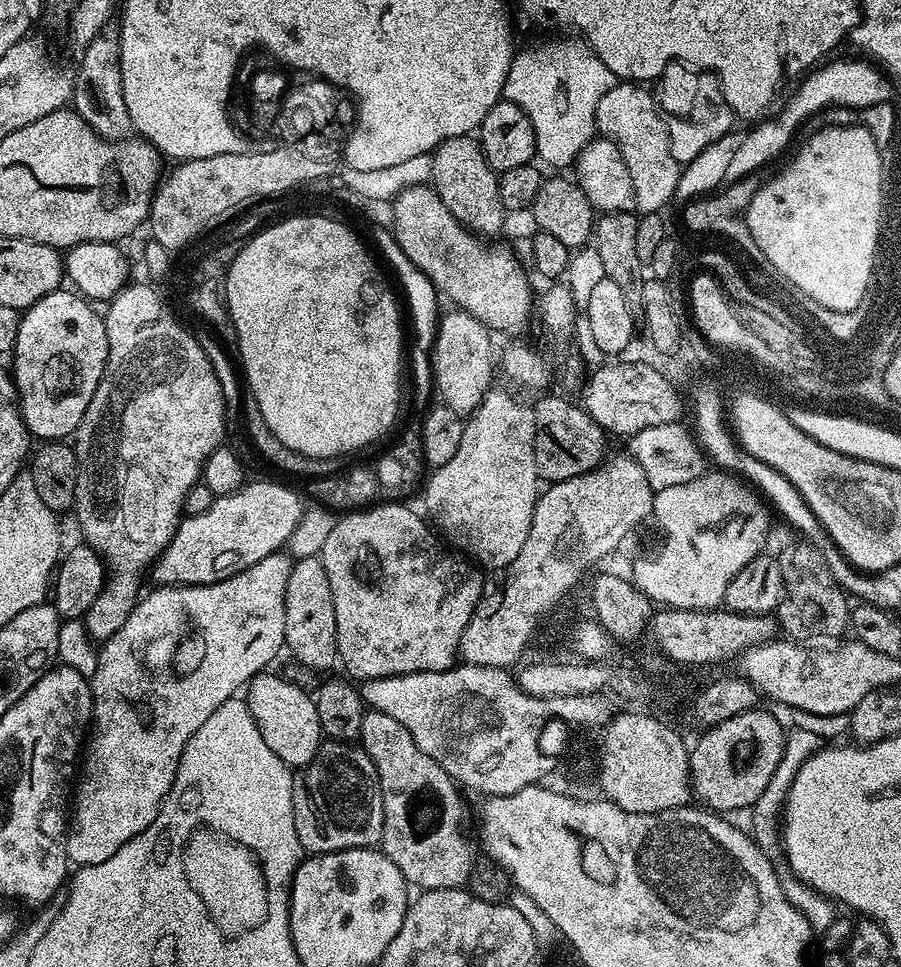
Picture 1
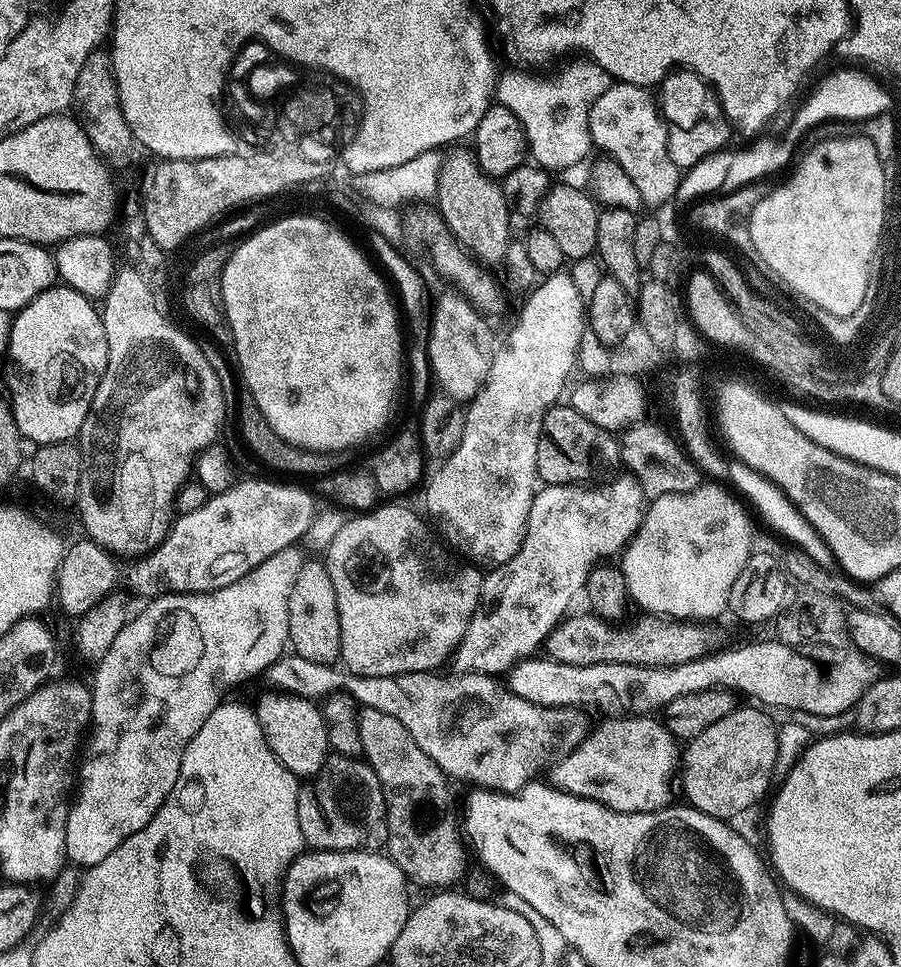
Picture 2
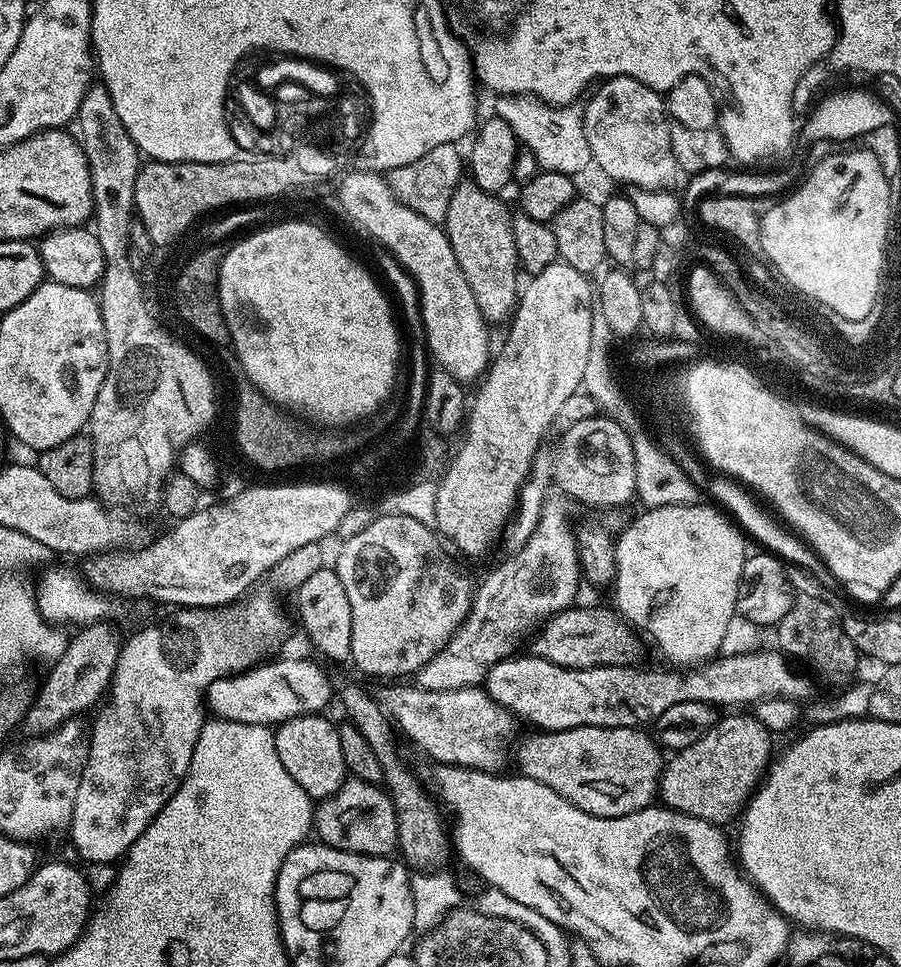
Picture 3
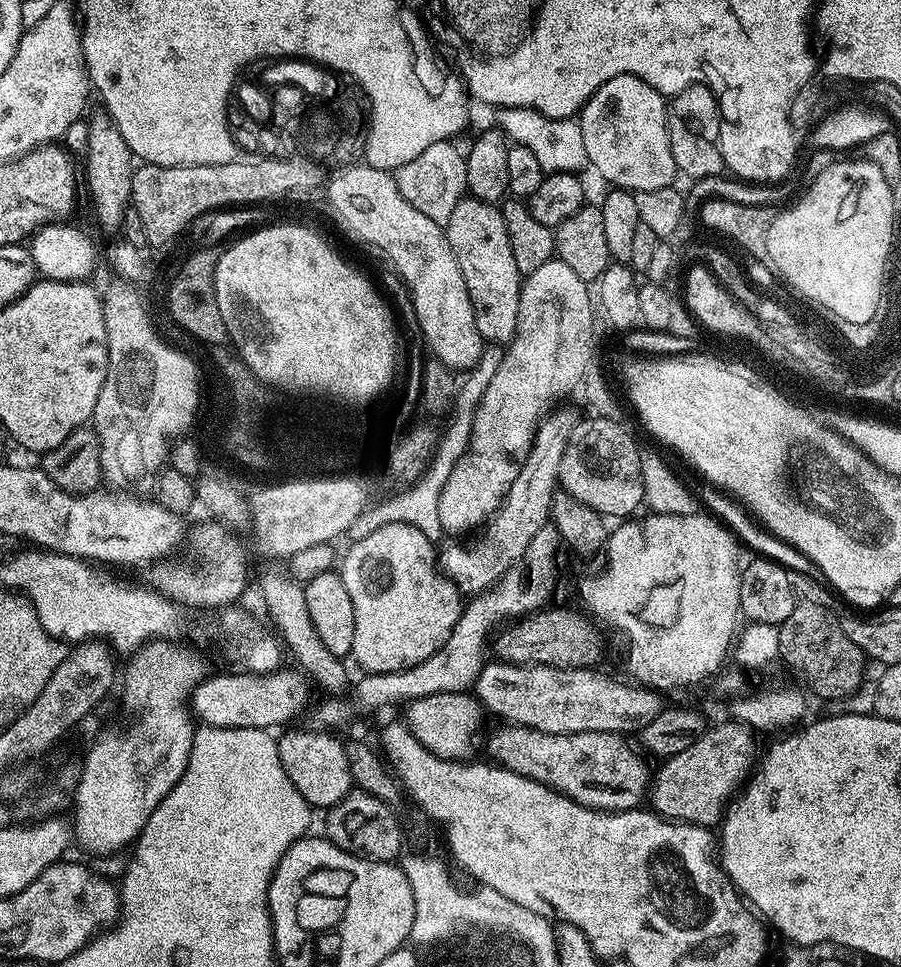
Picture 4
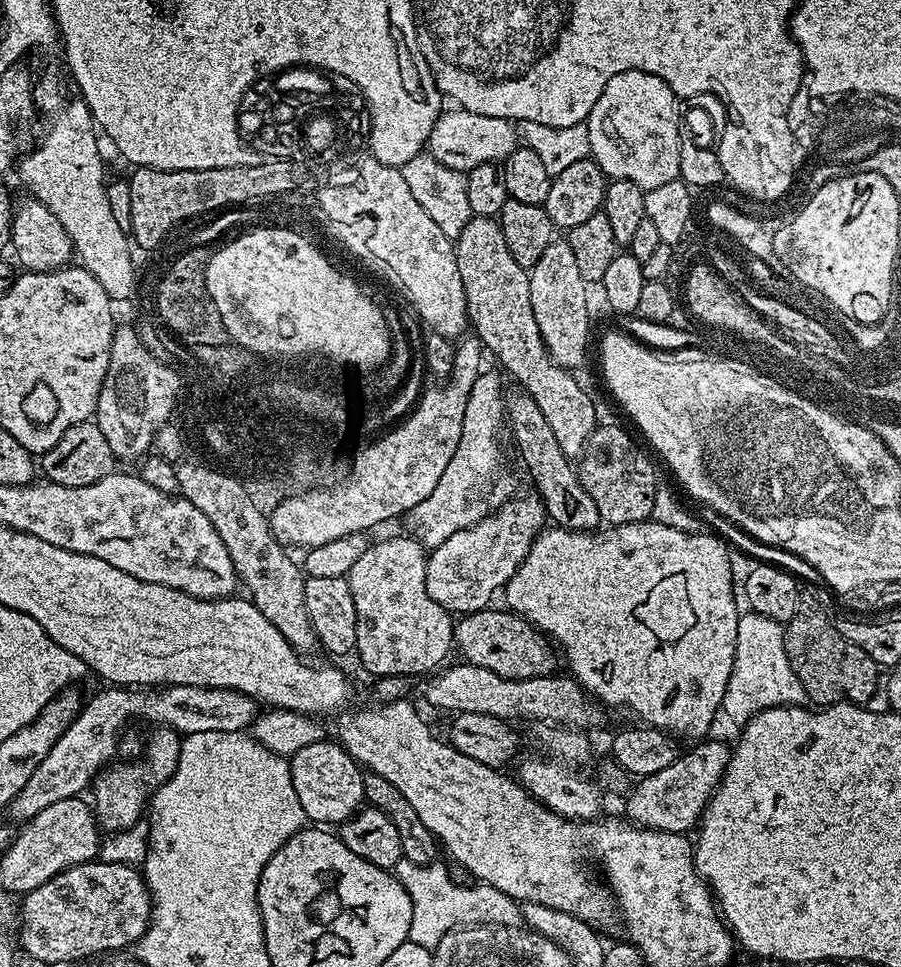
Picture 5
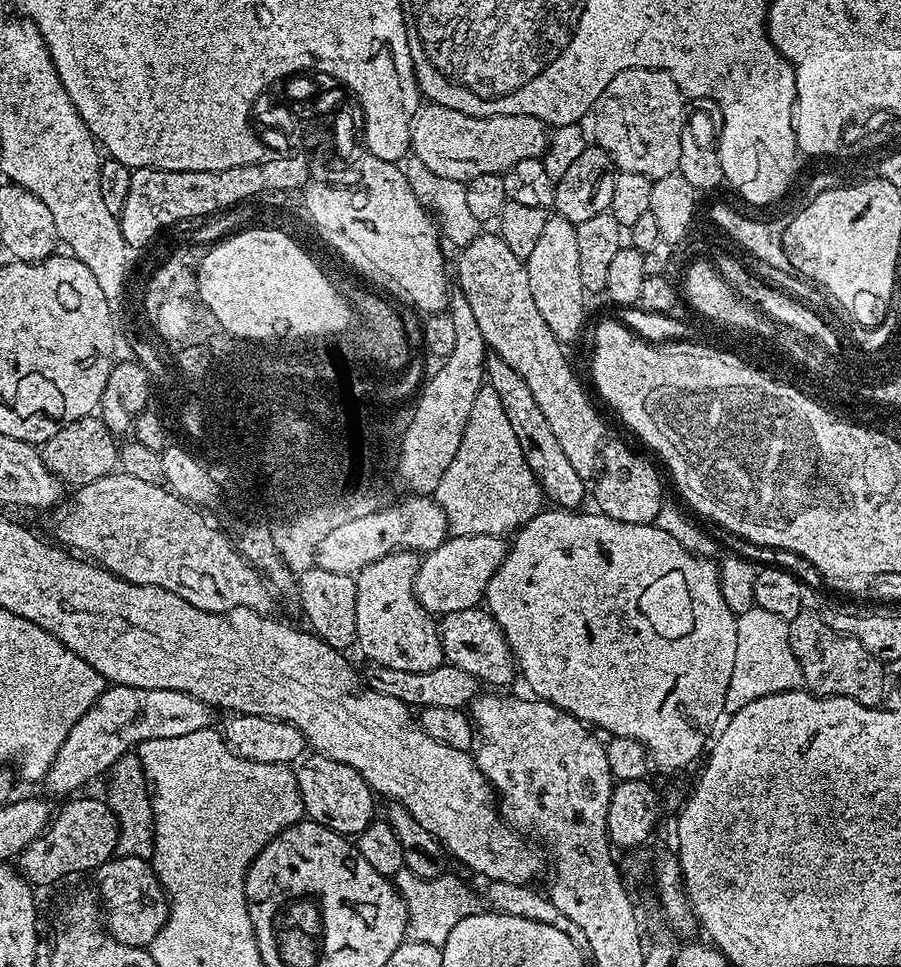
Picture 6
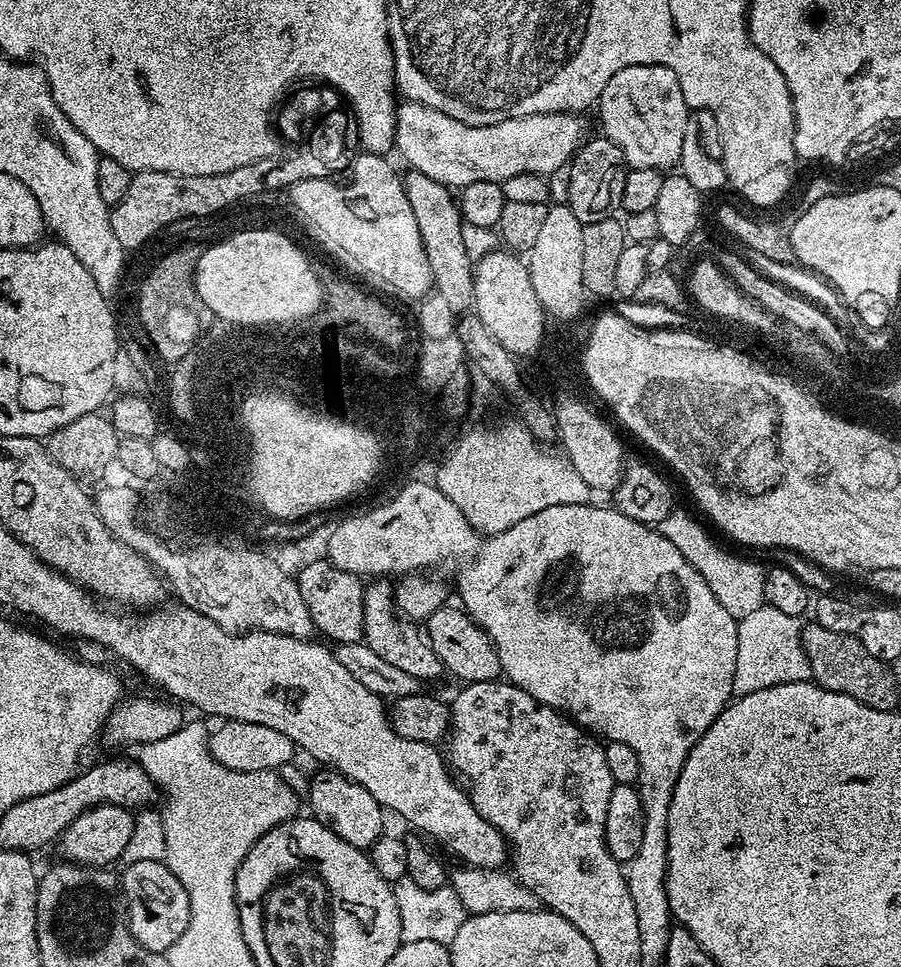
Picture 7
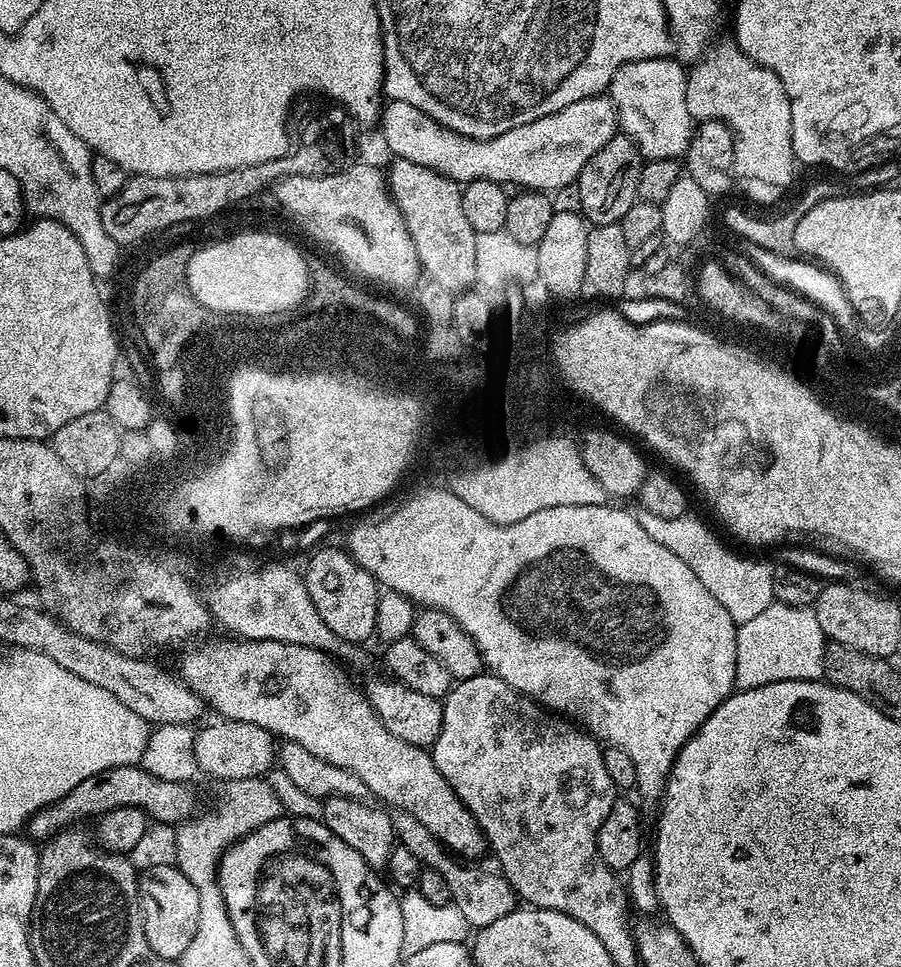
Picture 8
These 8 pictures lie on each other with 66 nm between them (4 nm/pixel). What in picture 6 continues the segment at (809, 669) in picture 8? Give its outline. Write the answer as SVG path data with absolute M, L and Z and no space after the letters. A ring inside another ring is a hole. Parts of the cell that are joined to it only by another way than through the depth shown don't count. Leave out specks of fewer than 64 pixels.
M755 606L737 615L738 650L734 654L734 671L726 690L725 713L742 710L742 706L750 706L750 702L758 702L758 698L766 698L766 694L799 692L804 688L802 666L798 666L798 658L794 658L788 626L789 621L778 618L778 614Z

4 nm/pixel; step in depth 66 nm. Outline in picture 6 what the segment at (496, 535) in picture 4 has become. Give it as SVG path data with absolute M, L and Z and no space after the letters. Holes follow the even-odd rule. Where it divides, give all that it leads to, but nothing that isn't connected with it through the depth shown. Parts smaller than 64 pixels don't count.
M494 535L447 537L421 559L415 578L415 594L420 604L435 616L477 607L485 599L489 580L503 562L507 549L507 541Z

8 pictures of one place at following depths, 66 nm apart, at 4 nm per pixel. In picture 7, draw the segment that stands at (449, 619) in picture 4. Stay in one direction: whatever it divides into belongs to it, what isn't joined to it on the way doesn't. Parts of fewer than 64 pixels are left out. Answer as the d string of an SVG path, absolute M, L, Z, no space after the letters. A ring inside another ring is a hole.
M373 579L365 587L363 643L368 644L370 650L374 650L374 654L380 655L385 662L390 662L393 666L406 670L406 674L414 674L414 678L418 678L421 682L428 682L435 676L443 677L445 675L444 664L438 658L438 654L434 654L421 625L405 619L397 611L394 588L387 579Z

